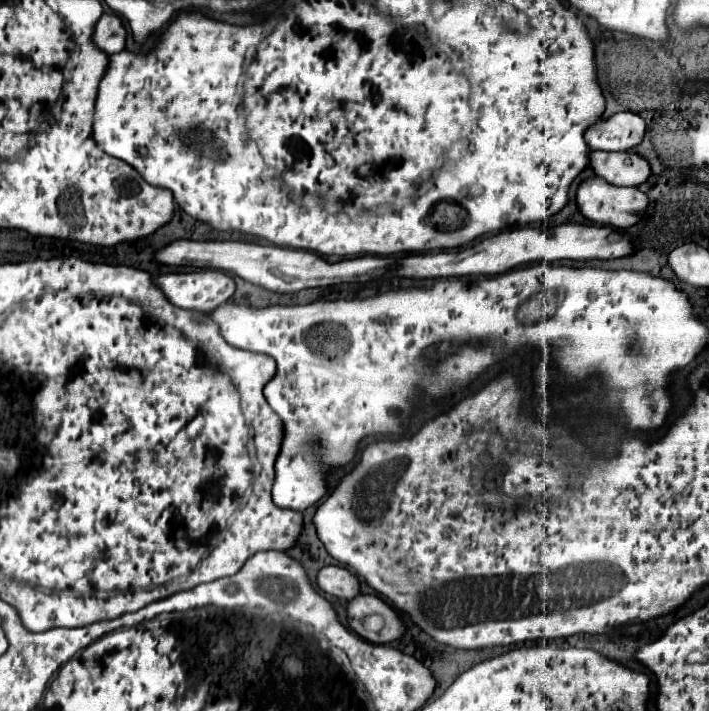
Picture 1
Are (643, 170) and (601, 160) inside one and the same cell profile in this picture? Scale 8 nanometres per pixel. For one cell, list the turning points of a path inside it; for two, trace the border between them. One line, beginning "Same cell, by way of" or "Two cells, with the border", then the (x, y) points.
Same cell, by way of (599, 165)

